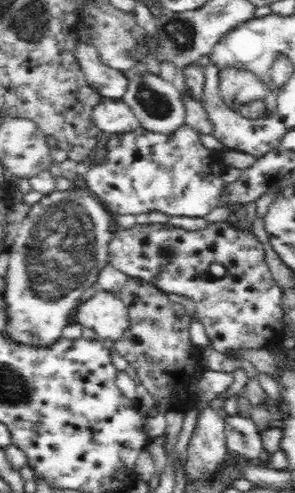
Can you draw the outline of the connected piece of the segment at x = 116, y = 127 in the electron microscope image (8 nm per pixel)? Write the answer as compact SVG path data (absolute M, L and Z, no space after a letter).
M102 96L90 110L91 122L102 132L133 130L140 125L131 106L122 98Z

